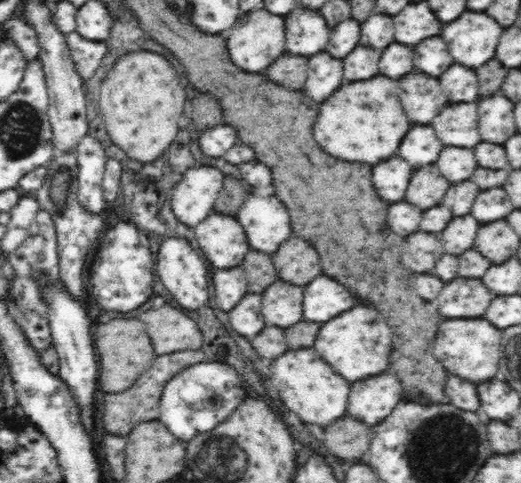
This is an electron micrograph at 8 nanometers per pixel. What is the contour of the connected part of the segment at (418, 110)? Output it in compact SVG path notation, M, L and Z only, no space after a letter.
M407 74L401 78L401 104L411 122L429 124L447 104L439 80L427 74Z

